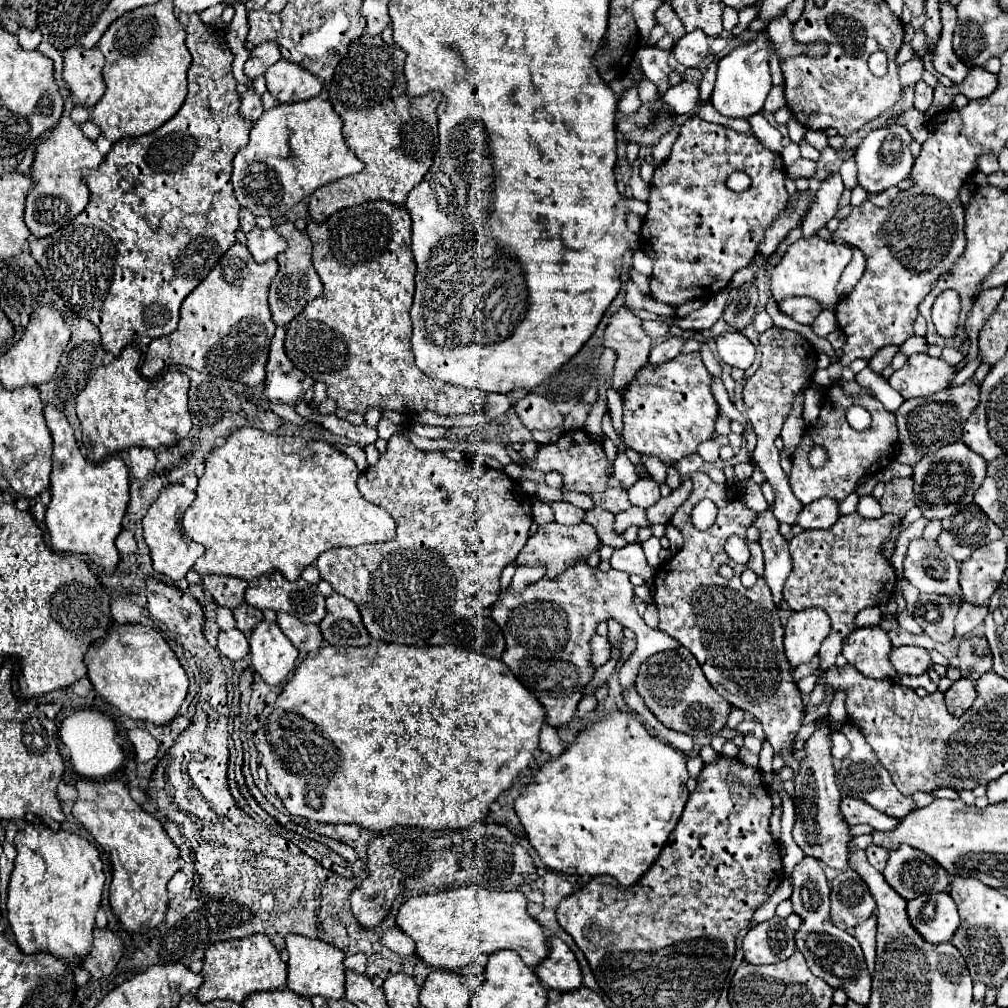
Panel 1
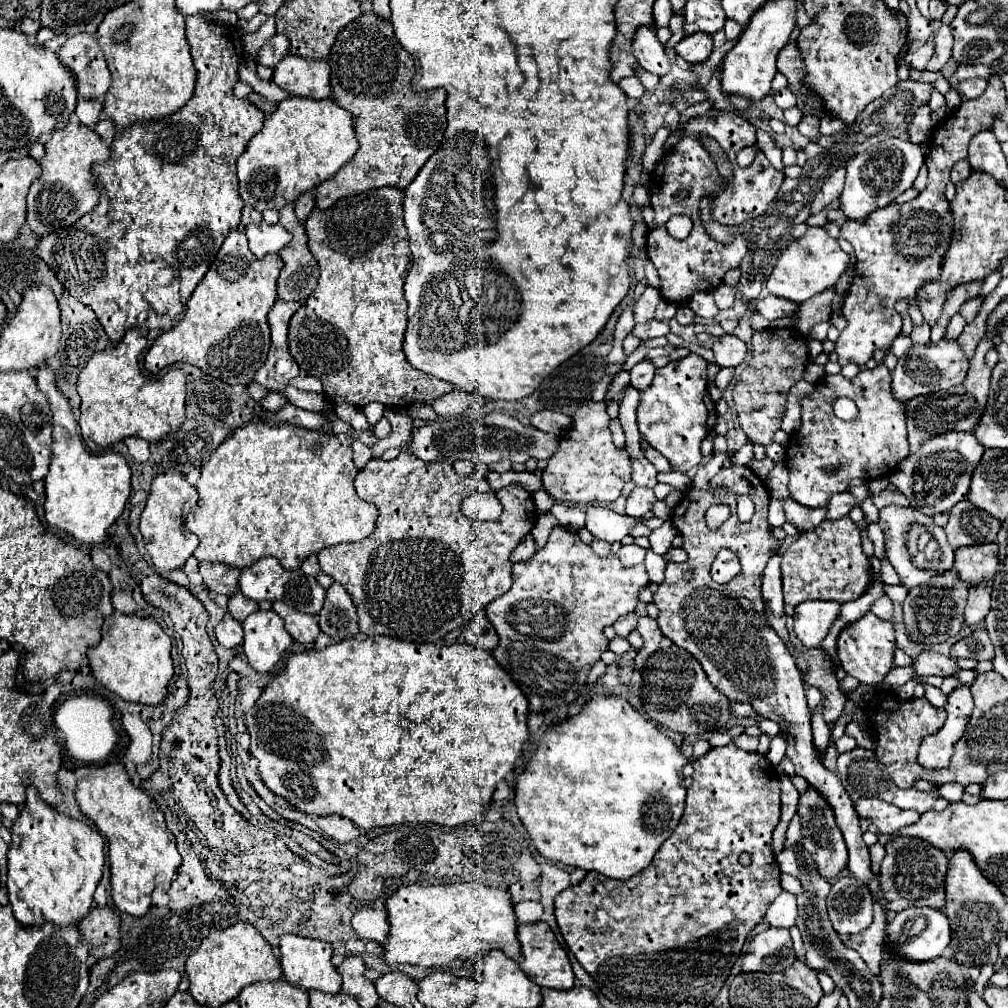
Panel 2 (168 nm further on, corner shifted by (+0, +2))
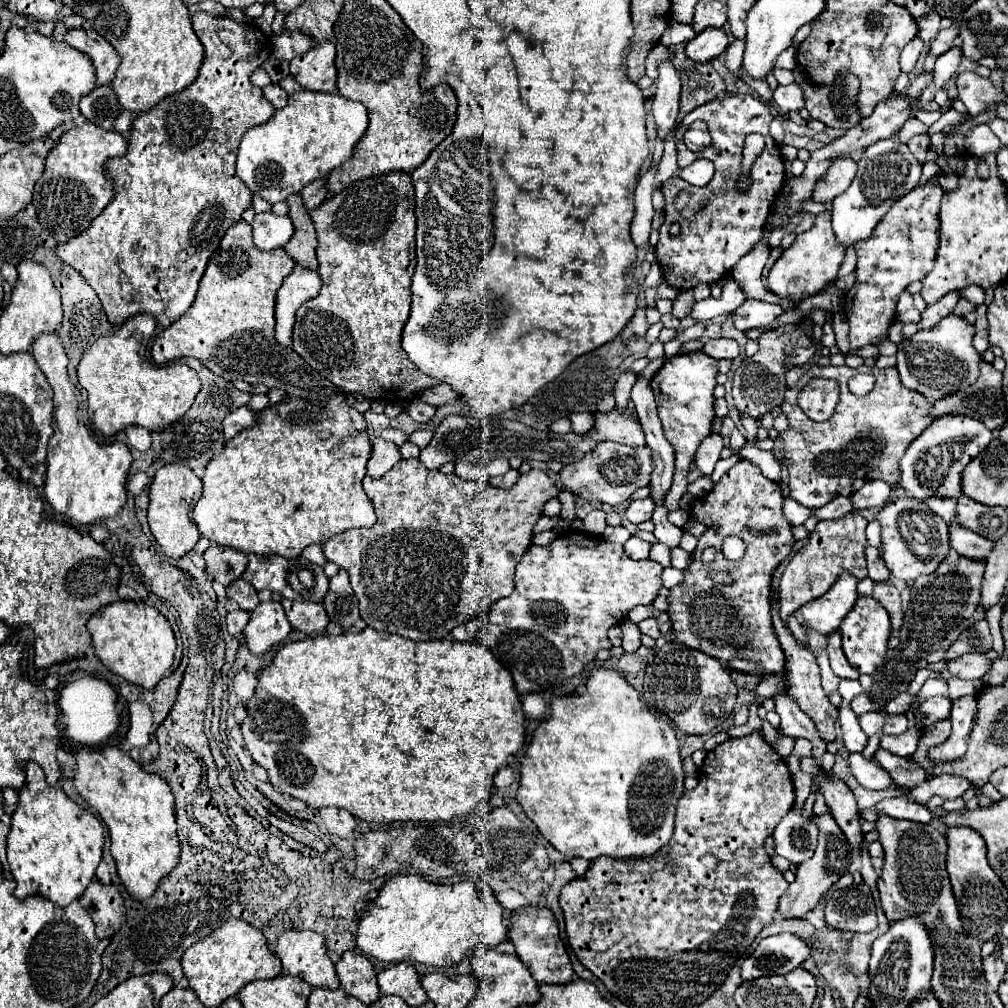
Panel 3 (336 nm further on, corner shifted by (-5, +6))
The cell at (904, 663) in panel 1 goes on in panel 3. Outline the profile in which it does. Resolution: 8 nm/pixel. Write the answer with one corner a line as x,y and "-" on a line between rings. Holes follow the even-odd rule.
967,653
963,657
947,661
947,671
959,679
981,679
989,669
991,661
979,653

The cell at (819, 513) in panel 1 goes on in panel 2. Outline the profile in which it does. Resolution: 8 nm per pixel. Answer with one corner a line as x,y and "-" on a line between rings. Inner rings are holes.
848,491
846,493
838,493
828,503
828,519
846,517
852,511
852,507
858,507
858,505
860,505
860,501
856,501
852,497
852,493
848,493

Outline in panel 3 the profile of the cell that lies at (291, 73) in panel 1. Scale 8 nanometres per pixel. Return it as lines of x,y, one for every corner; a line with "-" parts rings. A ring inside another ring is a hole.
325,41
311,47
307,53
291,59
291,77
311,91
335,93
337,91
337,71
335,71
335,45

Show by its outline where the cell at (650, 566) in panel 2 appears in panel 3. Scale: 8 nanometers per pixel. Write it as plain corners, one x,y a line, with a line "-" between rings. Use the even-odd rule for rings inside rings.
665,567
661,577
663,577
665,587
675,587
675,585
679,585
683,581
683,573
679,569
675,569
675,567

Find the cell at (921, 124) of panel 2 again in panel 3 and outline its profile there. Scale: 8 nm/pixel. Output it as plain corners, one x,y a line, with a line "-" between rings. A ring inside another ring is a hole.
915,135
907,145
909,145
911,153
913,153
921,163
925,163
925,155
927,155
927,149
929,149
929,135

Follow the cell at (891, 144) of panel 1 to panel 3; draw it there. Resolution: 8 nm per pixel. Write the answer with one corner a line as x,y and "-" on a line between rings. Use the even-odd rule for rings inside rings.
881,139
867,147
857,163
857,175
851,187
843,195
835,197
831,205
833,231
839,235
839,241
849,247
867,239
891,205
919,185
921,167
923,165
915,159
915,155
911,155
909,147
897,139

